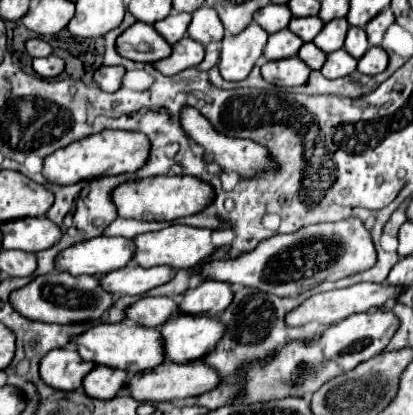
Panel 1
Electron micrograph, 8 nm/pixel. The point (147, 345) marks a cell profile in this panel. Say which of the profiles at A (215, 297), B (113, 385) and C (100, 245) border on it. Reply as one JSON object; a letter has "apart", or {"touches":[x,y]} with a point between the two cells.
{"A":"apart","B":{"touches":[114,368]},"C":"apart"}

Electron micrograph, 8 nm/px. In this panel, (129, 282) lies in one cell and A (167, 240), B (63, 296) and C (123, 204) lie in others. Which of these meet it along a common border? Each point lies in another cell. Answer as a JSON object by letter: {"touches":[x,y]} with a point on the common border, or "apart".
{"A":{"touches":[164,264]},"B":{"touches":[105,289]},"C":"apart"}

